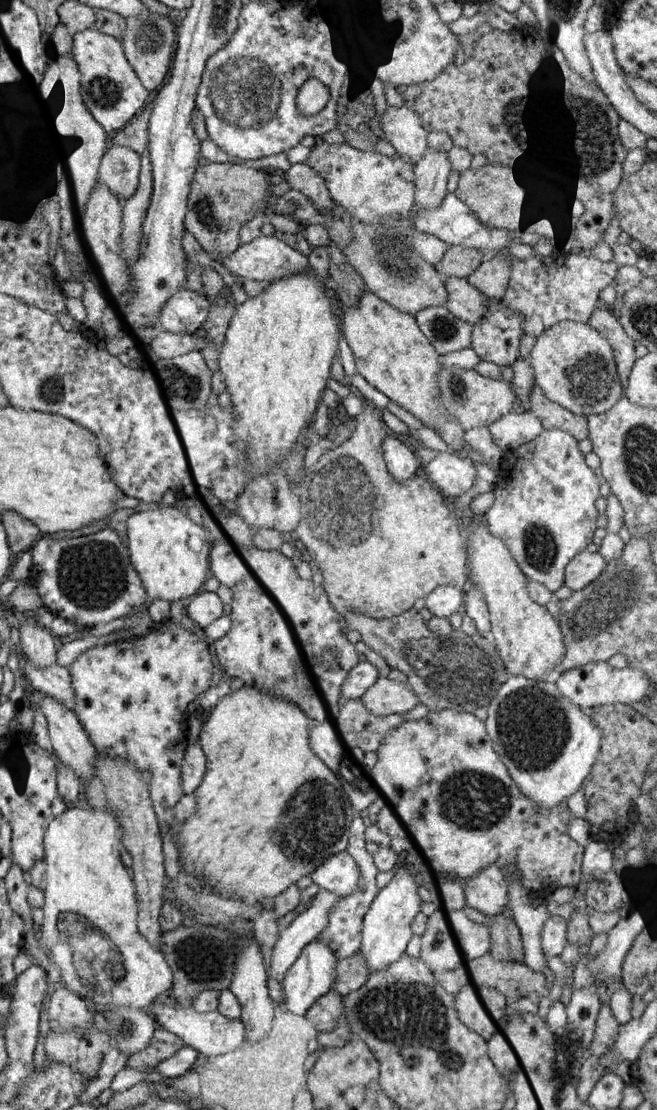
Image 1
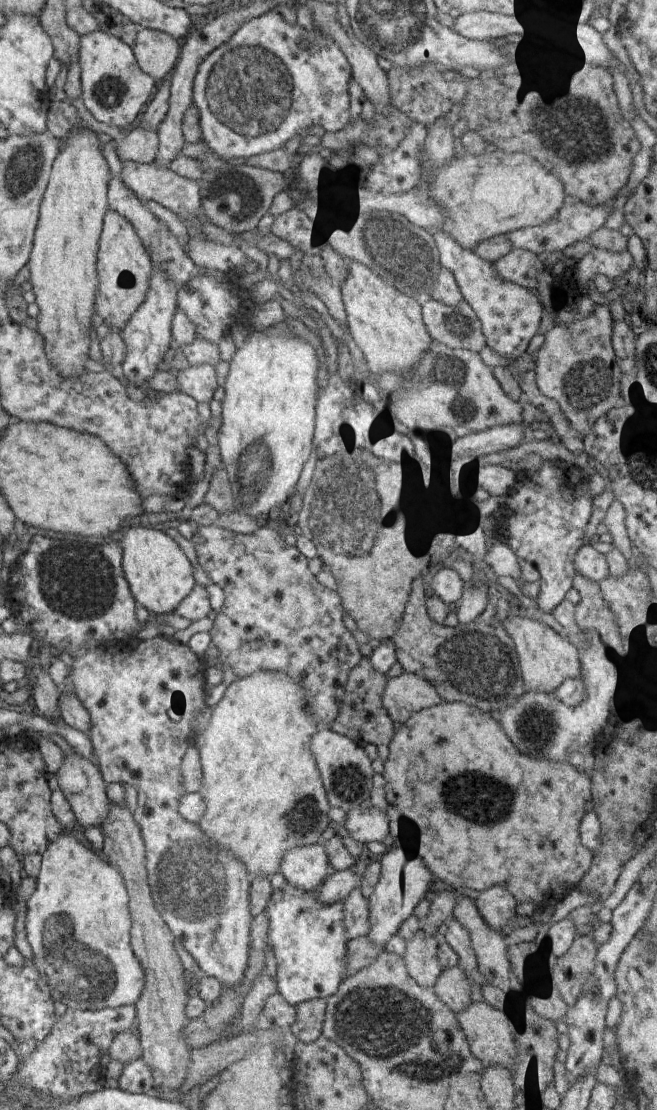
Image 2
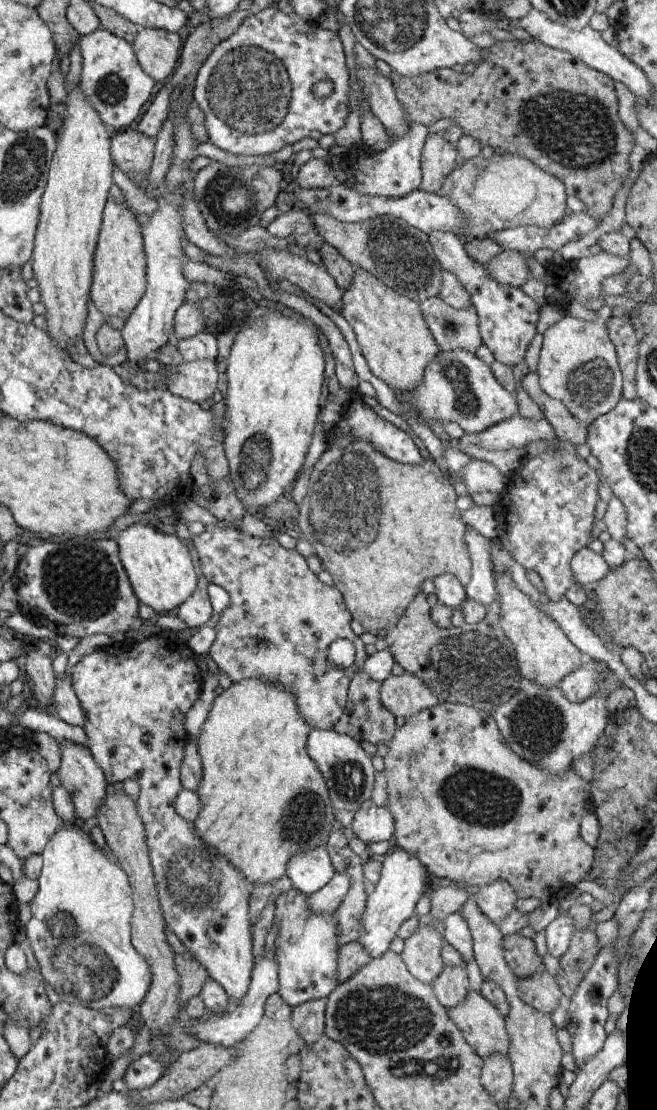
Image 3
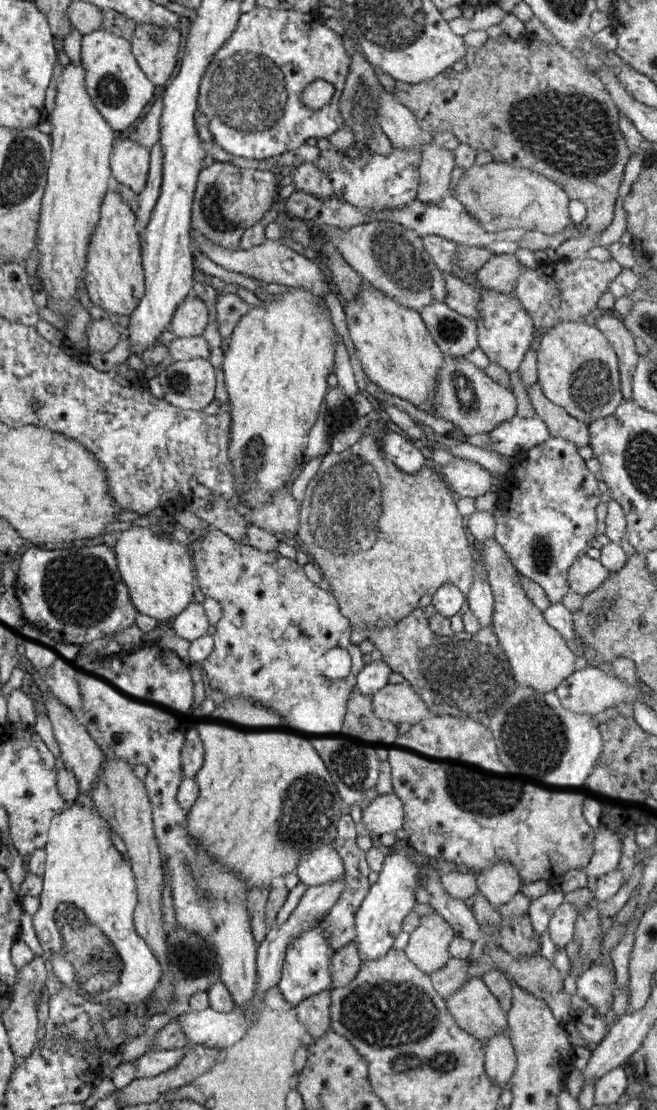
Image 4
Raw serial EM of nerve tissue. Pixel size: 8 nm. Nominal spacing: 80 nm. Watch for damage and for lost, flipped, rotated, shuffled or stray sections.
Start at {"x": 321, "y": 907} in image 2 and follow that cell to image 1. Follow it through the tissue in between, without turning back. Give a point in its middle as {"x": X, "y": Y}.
{"x": 314, "y": 973}

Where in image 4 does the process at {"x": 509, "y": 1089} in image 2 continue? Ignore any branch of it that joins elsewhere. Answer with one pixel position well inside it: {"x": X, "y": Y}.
{"x": 500, "y": 1058}

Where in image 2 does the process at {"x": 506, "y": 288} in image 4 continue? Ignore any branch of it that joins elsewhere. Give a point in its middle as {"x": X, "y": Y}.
{"x": 521, "y": 267}

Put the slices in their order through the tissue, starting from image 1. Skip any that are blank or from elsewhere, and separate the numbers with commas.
1, 4, 3, 2

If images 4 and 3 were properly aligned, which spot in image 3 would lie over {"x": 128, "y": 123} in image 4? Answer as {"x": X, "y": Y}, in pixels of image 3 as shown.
{"x": 129, "y": 120}

